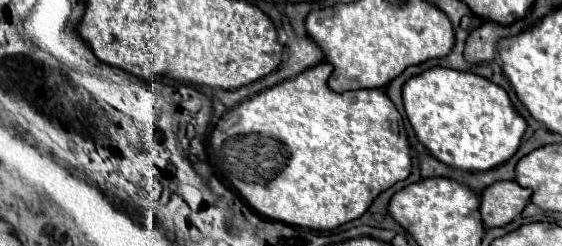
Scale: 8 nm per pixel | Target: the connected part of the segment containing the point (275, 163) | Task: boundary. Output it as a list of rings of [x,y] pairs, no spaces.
[[[321,62],[313,68],[307,68],[305,72],[301,72],[299,76],[281,82],[279,86],[267,88],[261,94],[241,102],[239,106],[233,108],[233,112],[237,112],[237,122],[225,126],[219,124],[213,134],[211,134],[211,148],[213,148],[213,156],[215,156],[215,168],[217,172],[229,180],[229,184],[261,214],[267,216],[271,220],[277,222],[285,222],[291,226],[303,226],[303,228],[311,228],[311,230],[333,230],[345,222],[357,220],[359,216],[363,216],[367,212],[367,208],[371,206],[371,202],[387,188],[391,188],[395,182],[405,180],[411,174],[411,154],[409,154],[409,140],[407,134],[403,132],[403,140],[401,140],[401,128],[399,128],[399,120],[401,114],[397,112],[395,104],[389,100],[389,96],[383,90],[353,90],[353,92],[333,92],[327,86],[327,78],[331,76],[333,66],[329,62]]]

